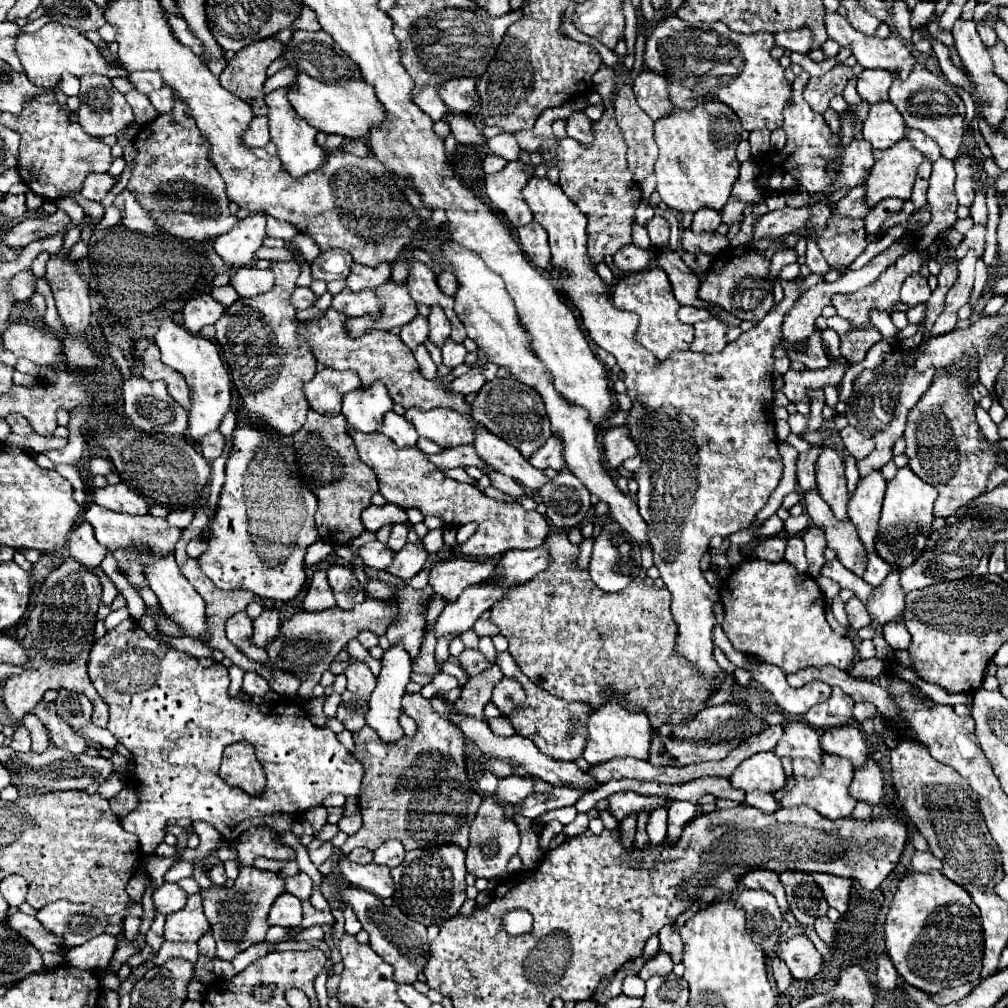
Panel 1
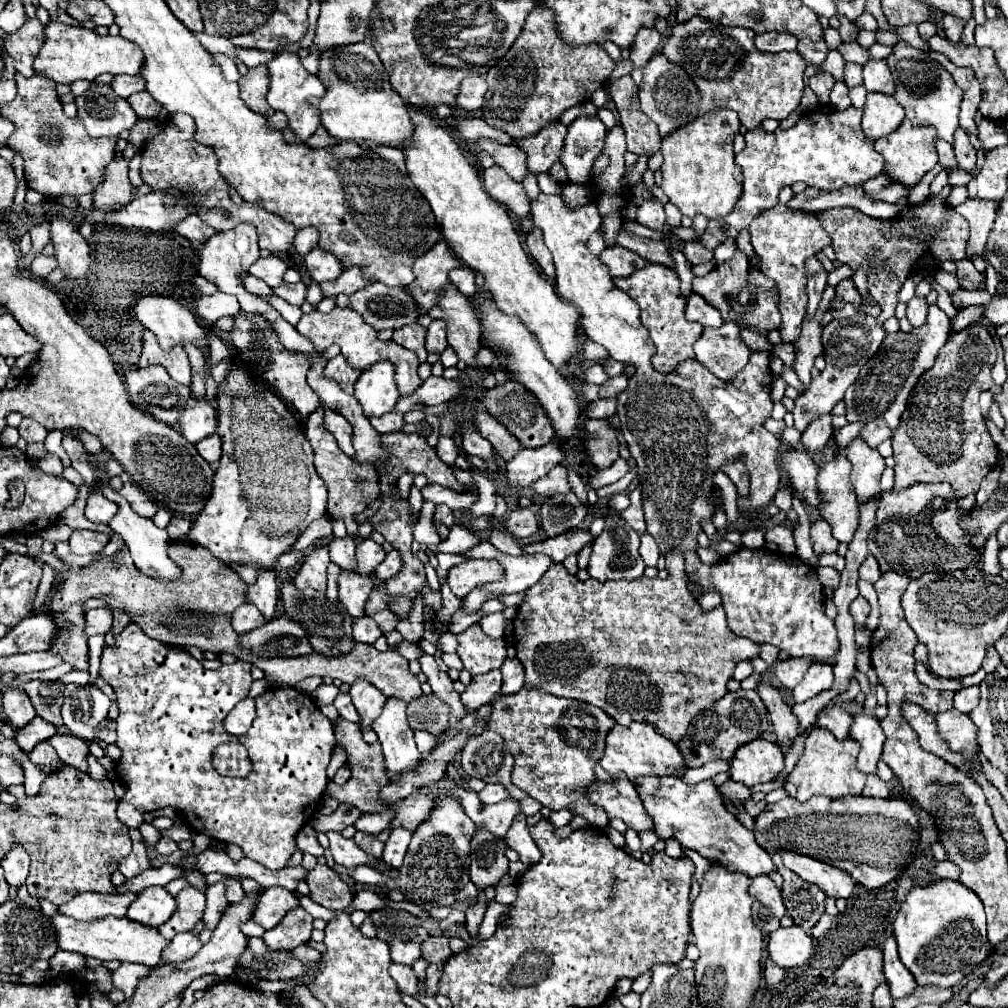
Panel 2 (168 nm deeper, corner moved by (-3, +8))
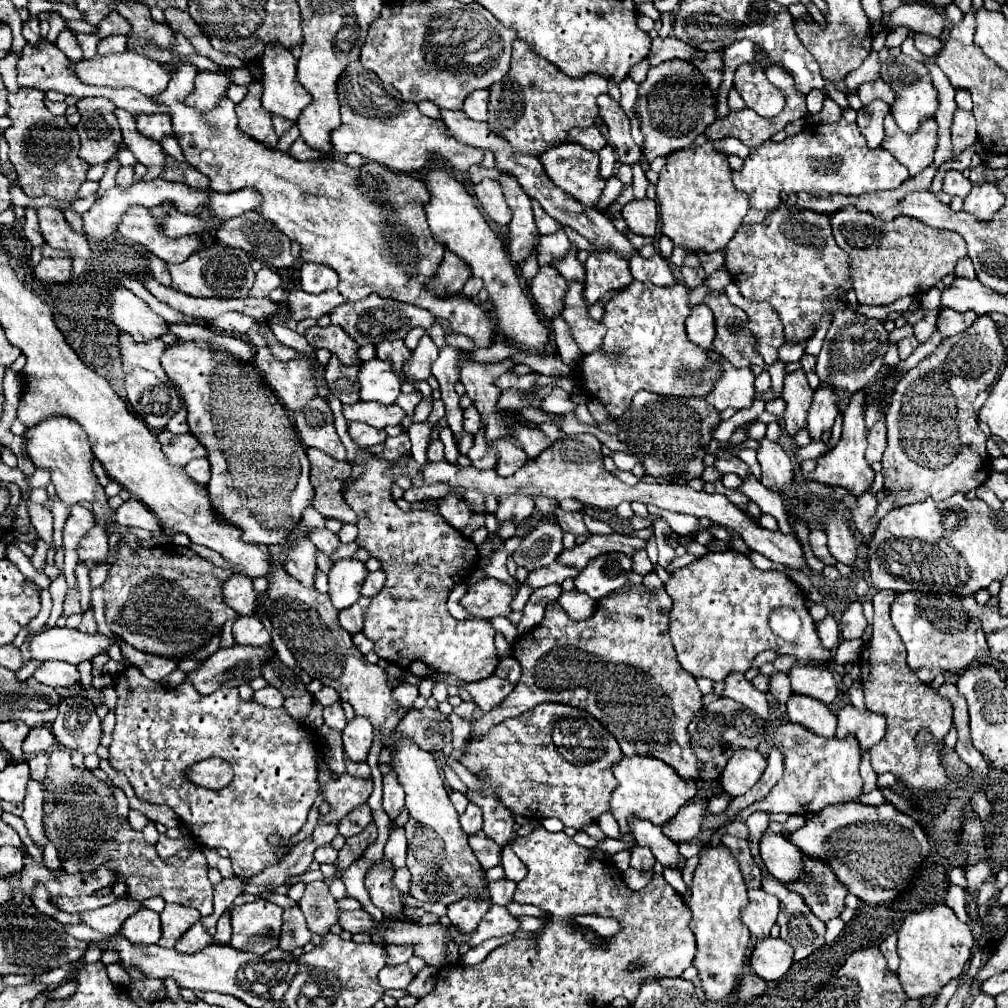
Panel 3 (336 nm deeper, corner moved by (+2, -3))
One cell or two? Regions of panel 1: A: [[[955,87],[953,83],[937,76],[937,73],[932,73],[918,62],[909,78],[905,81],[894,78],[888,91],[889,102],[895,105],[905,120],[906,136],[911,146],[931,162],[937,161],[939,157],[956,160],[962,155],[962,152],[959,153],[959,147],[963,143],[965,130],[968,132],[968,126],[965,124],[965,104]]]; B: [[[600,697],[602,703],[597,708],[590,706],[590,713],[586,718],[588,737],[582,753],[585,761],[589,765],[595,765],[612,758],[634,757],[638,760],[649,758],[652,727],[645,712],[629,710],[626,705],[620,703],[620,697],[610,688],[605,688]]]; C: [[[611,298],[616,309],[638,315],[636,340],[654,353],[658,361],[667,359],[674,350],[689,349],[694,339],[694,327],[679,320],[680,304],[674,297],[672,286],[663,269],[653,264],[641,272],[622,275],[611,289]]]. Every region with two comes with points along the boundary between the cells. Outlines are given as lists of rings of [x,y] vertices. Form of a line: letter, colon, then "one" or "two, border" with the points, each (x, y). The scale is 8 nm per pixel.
A: two, border (906, 128), (914, 127), (924, 132), (936, 144), (942, 156)
B: one
C: one

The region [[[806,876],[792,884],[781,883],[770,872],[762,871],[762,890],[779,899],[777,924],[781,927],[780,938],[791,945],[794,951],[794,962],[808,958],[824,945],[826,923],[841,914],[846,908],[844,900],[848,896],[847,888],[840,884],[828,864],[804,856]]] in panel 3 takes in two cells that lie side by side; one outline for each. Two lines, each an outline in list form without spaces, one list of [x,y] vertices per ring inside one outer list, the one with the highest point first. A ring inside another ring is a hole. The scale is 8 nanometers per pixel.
[[[804,856],[806,876],[792,884],[784,884],[792,892],[804,897],[812,912],[827,923],[841,914],[846,908],[844,900],[848,896],[847,888],[840,884],[828,864]]]
[[[762,871],[762,890],[779,899],[779,913],[776,922],[781,927],[780,938],[793,948],[794,962],[800,962],[800,960],[808,958],[824,945],[826,923],[815,916],[801,894],[792,892],[790,888],[787,888],[775,876],[770,875],[768,871]]]

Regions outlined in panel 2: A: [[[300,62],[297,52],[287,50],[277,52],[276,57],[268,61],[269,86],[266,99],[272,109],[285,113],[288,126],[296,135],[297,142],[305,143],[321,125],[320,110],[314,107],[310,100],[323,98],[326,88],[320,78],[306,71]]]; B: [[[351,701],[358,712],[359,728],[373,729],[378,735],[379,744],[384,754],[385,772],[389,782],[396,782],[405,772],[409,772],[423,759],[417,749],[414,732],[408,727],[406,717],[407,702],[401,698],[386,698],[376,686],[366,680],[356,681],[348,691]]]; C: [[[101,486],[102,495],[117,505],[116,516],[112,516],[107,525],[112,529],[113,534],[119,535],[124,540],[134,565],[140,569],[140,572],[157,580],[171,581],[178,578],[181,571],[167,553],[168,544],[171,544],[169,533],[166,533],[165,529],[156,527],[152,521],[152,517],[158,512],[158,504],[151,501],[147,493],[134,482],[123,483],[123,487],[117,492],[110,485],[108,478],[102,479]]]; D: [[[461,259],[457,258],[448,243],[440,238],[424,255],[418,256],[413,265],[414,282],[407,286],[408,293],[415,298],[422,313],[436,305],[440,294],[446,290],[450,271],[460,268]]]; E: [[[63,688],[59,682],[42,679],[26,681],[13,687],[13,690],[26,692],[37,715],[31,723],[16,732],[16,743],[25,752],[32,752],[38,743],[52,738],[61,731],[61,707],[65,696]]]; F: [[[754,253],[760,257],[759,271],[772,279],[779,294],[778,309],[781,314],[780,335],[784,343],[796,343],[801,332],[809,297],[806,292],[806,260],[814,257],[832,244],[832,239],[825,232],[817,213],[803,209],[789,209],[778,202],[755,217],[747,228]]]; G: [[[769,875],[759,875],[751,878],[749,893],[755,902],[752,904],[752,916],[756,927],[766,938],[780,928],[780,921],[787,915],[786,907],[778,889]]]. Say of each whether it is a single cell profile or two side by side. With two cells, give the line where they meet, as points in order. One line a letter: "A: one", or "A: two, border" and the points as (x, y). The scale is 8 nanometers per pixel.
A: one
B: two, border (387, 698), (381, 708), (381, 713), (372, 723), (373, 728)
C: two, border (117, 491), (134, 510), (151, 520)
D: one
E: two, border (37, 716), (48, 720), (60, 729)
F: one
G: one

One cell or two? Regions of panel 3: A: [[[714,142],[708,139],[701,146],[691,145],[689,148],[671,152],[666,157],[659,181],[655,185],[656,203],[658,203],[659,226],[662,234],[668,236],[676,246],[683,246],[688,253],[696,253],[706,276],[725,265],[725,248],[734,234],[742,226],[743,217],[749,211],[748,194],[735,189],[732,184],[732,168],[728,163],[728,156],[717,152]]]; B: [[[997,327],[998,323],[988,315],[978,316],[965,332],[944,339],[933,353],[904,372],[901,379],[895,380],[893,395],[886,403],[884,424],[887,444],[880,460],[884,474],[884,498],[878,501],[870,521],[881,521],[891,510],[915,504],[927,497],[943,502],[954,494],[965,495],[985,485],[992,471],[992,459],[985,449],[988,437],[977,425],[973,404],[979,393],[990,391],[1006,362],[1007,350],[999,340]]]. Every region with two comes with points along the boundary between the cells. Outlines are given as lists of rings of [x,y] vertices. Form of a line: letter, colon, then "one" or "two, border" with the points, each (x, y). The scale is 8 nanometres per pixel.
A: two, border (724, 249), (721, 248), (715, 251), (697, 250), (695, 252)
B: one

